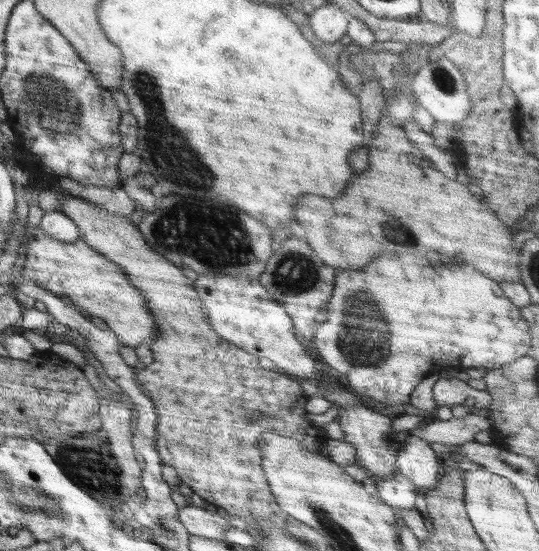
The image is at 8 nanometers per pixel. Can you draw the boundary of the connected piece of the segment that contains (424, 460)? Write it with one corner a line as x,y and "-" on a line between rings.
413,435
407,441
402,439
401,445
396,454
397,472
409,478
421,493
435,488
442,475
441,460
430,443

